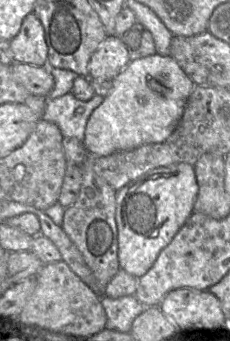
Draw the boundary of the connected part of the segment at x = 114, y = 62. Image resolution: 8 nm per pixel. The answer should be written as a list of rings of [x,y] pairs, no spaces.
[[[107,36],[88,62],[90,80],[113,80],[130,62],[128,50],[120,37]]]

